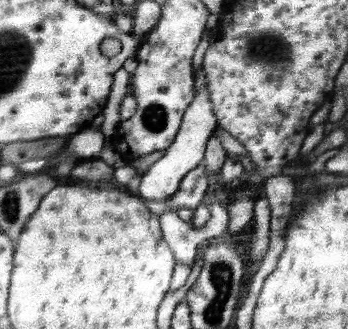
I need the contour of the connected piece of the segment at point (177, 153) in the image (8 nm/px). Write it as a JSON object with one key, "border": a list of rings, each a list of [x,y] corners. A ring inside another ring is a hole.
{"border":[[[200,69],[194,77],[194,100],[185,110],[180,130],[176,133],[174,142],[165,149],[164,155],[160,160],[154,162],[150,169],[141,175],[138,195],[145,200],[151,200],[156,204],[165,202],[180,188],[180,182],[190,170],[200,165],[204,159],[206,142],[212,136],[214,130],[218,130],[218,118],[213,110],[213,102],[206,86],[207,76]]]}

